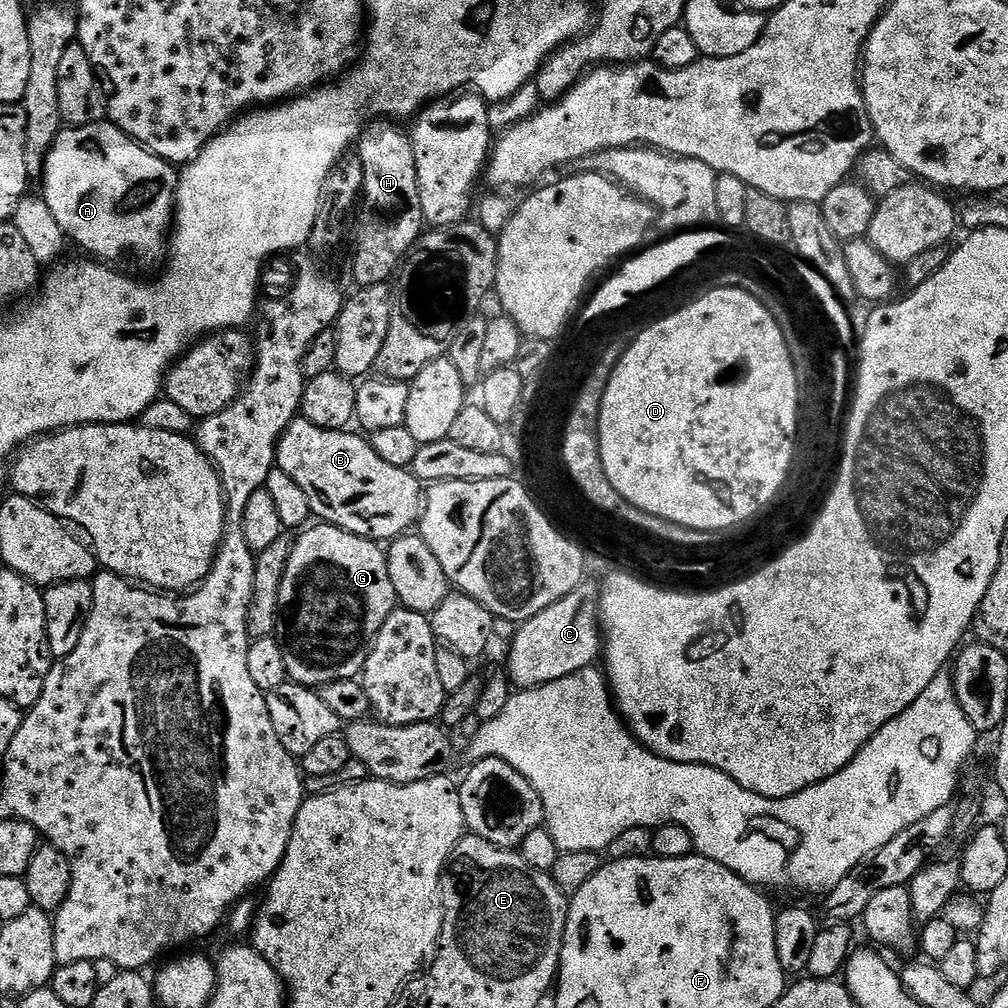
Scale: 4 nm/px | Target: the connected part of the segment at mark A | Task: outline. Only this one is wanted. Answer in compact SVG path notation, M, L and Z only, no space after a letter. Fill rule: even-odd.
M111 122L81 128L68 126L60 131L44 159L42 198L50 206L58 226L62 226L65 237L84 251L81 253L109 266L137 264L140 268L152 268L166 256L176 210L177 179L178 172L173 165L137 144Z

